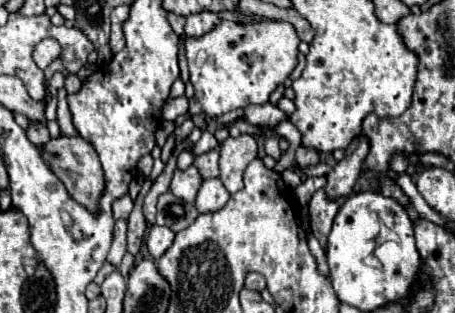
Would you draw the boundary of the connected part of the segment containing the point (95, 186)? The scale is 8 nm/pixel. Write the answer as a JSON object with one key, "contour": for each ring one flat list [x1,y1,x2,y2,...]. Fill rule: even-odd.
{"contour":[[58,136,58,138,50,138,46,144,38,146,42,160,46,162,46,166,64,182,66,190,70,192,70,196,80,202,82,206,86,206,90,212,98,210,98,198,104,190,104,172,98,160,96,150,92,148,90,142,86,142,82,136]]}

